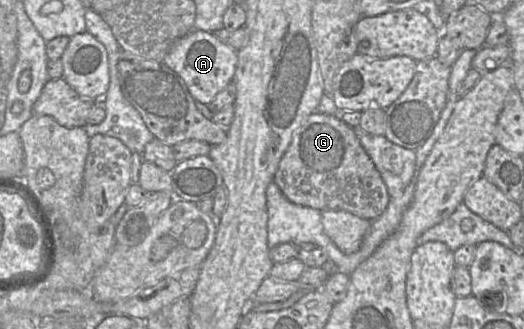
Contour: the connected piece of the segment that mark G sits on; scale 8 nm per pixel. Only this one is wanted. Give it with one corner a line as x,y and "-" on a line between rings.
315,111
297,128
274,174
273,182
292,203
319,211
345,210
360,218
374,220
387,208
390,196
373,161
362,147
356,129
346,124
340,115

